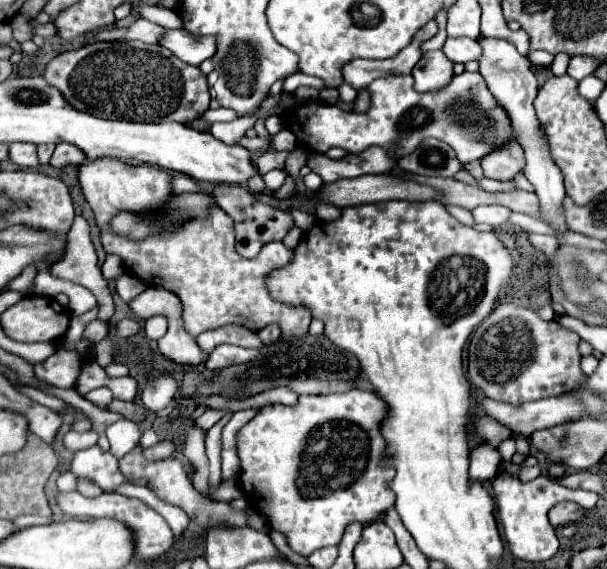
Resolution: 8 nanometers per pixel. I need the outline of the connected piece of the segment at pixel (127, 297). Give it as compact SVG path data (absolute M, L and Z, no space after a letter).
M125 273L125 275L121 275L121 277L117 277L117 295L125 301L125 303L129 303L131 299L135 299L139 293L143 293L145 289L147 289L147 283L143 283L143 279L139 279L139 277L135 277L135 275L131 275L131 273Z

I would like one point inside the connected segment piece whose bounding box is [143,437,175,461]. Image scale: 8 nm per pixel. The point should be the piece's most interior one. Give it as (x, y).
(165, 448)

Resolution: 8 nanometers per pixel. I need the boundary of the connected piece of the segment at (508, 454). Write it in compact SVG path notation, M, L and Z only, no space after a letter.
M509 438L500 443L497 448L501 455L502 461L511 462L513 455L516 453L516 443L513 438Z

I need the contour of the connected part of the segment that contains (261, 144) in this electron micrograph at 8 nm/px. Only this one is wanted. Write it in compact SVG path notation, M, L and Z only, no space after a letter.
M267 135L267 137L253 137L253 139L241 137L237 143L239 143L241 147L245 147L245 149L249 149L251 153L263 153L263 151L271 149L271 137L269 137L269 135Z

